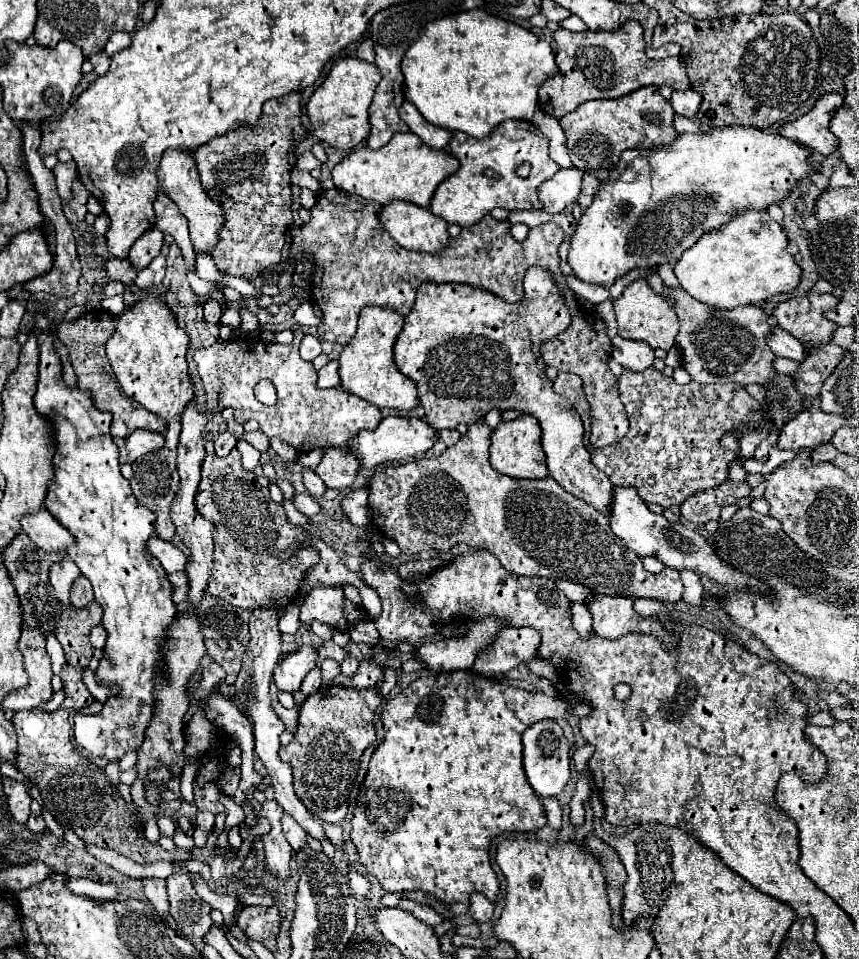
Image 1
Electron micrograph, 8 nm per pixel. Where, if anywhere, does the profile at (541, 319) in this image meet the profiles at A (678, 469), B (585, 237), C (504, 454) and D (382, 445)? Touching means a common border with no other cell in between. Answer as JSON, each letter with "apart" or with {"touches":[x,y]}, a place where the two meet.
{"A":{"touches":[599,468]},"B":"apart","C":{"touches":[540,440]},"D":{"touches":[430,425]}}

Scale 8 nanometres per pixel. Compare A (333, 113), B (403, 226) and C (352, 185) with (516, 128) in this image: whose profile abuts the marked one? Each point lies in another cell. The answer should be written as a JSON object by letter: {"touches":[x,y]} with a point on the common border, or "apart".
{"A":"apart","B":{"touches":[438,215]},"C":{"touches":[447,176]}}

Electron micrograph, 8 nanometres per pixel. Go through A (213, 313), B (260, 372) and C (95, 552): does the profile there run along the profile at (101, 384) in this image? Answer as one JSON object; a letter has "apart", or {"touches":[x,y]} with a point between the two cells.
{"A":"apart","B":"apart","C":{"touches":[98,409]}}

